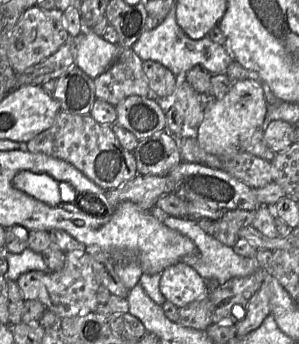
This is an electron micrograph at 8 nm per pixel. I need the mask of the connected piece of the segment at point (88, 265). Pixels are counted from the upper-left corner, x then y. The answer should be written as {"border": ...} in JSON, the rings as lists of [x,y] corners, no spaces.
{"border":[[[86,250],[67,252],[65,257],[64,267],[58,272],[29,271],[17,279],[24,300],[39,300],[46,310],[52,311],[61,319],[95,312],[100,286],[97,263]]]}

